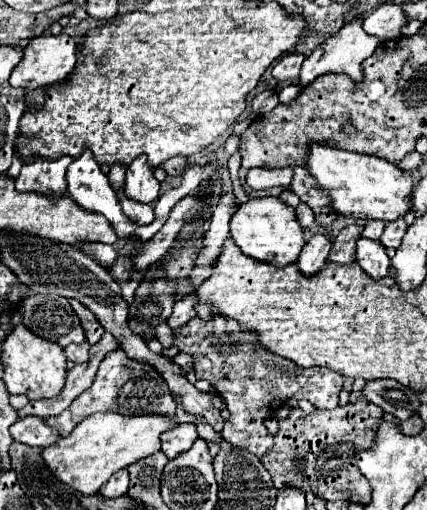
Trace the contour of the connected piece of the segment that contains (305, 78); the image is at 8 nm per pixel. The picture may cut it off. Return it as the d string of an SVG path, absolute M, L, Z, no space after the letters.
M354 19L350 23L346 23L336 35L328 37L322 45L318 45L310 57L306 57L306 61L302 63L302 69L300 69L300 87L306 87L310 85L316 77L320 75L326 75L326 73L344 73L348 75L354 83L360 83L362 81L362 61L374 53L374 49L378 47L380 39L374 39L372 35L366 35L362 31L362 19Z

